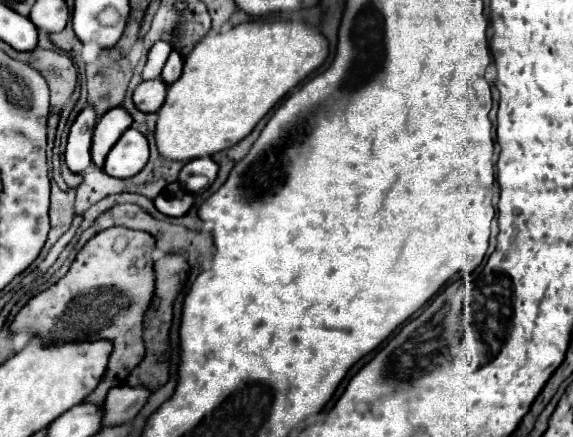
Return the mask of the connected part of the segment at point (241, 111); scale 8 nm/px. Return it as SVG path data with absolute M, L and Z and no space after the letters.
M248 22L230 28L224 34L206 36L188 54L184 74L167 88L162 110L158 110L156 146L162 158L176 162L190 162L194 158L212 156L244 140L252 128L304 78L324 64L328 56L328 40L312 26L302 22Z

